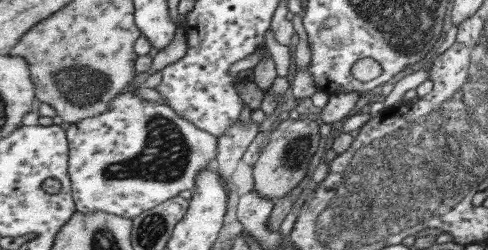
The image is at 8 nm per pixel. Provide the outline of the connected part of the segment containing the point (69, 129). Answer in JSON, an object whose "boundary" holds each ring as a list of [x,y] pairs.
{"boundary":[[[133,91],[118,93],[104,112],[69,124],[64,131],[67,175],[75,210],[82,214],[102,211],[128,219],[176,197],[182,190],[192,191],[195,176],[212,163],[217,143],[215,136],[196,128],[175,110],[160,102],[142,99]]]}

